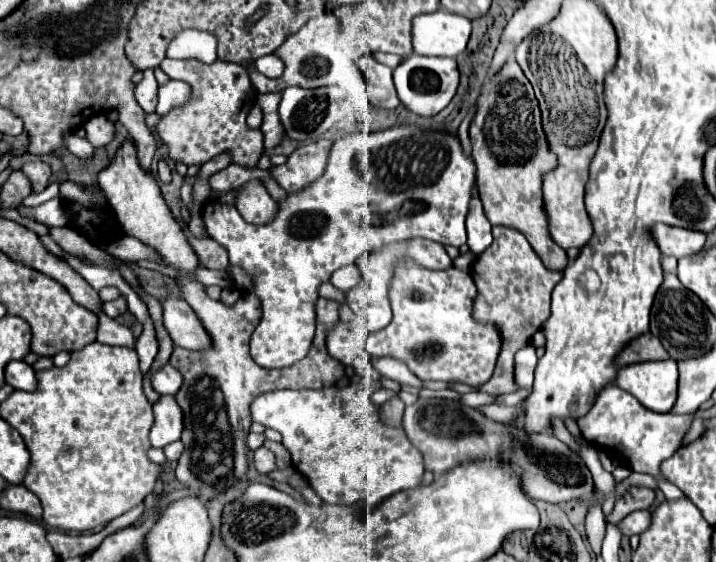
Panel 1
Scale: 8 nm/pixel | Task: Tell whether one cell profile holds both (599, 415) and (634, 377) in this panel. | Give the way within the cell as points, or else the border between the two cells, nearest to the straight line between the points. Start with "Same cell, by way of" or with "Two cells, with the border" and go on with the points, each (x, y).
Two cells, with the border (615, 384), (623, 389), (623, 391), (627, 391), (627, 393), (635, 397), (643, 407), (657, 413), (671, 412)

